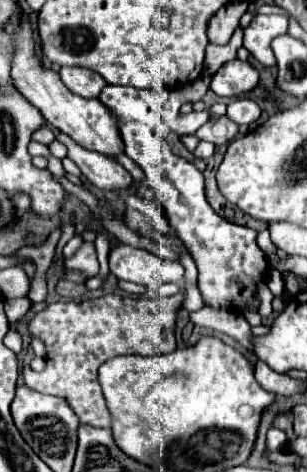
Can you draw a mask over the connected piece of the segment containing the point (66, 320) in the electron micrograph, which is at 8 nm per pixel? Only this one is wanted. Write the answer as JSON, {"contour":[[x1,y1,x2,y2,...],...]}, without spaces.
{"contour":[[186,290,160,300,106,294,84,302,54,302,34,316,28,330,46,344,46,368,34,372,24,368,24,382,42,394,64,398,78,414,80,422,108,428,112,418,98,382,98,368,120,354,168,354,176,350,176,314,184,302]]}

